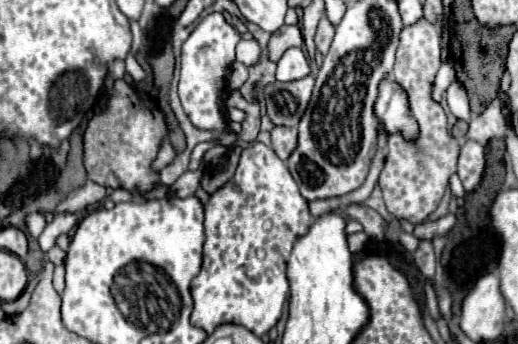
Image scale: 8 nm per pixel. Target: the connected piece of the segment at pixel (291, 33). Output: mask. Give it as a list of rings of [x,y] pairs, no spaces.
[[[284,25],[276,33],[272,33],[272,37],[270,37],[270,43],[268,43],[270,59],[278,61],[288,47],[302,47],[302,45],[304,45],[304,41],[300,35],[300,27],[298,25]]]

